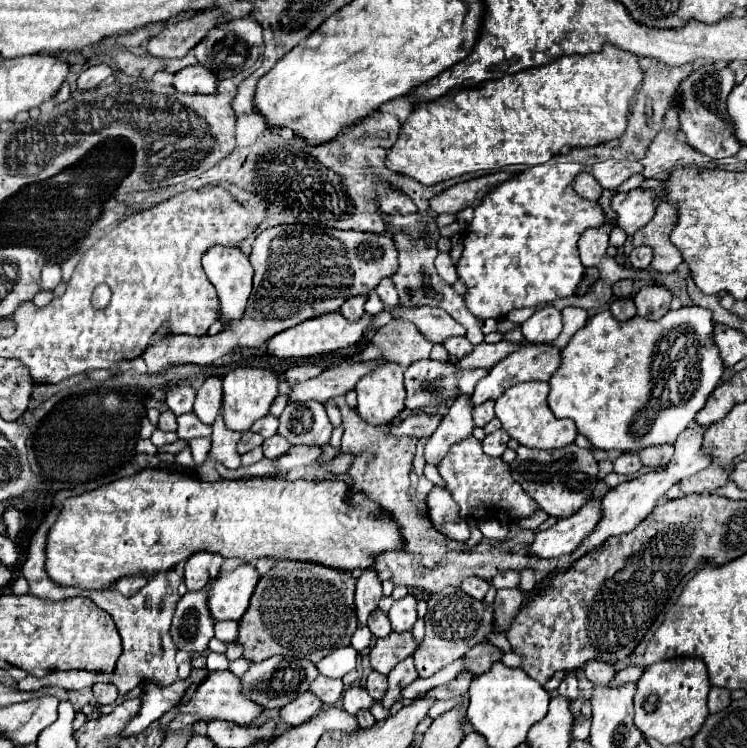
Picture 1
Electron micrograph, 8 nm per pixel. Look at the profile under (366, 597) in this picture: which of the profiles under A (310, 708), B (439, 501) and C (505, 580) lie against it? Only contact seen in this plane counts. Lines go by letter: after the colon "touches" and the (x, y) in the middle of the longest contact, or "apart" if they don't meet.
A: apart
B: apart
C: apart

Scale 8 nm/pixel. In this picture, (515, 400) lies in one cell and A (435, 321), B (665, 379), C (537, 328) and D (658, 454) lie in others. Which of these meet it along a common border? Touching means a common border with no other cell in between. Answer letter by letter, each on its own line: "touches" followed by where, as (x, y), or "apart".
A: apart
B: touches (553, 412)
C: apart
D: apart

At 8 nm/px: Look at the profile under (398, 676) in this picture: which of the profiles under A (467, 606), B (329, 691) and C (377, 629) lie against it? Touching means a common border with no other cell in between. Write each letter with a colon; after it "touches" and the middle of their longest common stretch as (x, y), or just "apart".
A: touches (415, 667)
B: apart
C: apart

